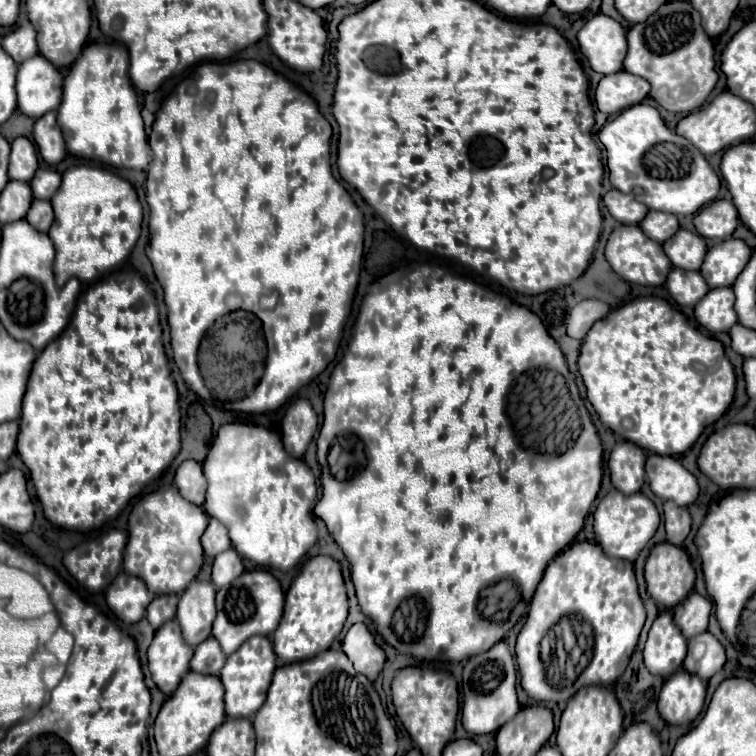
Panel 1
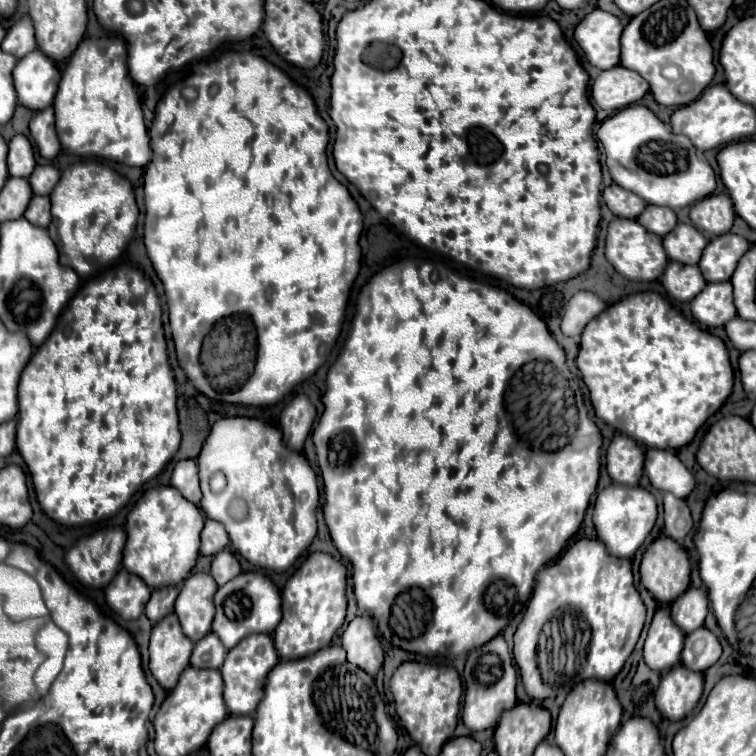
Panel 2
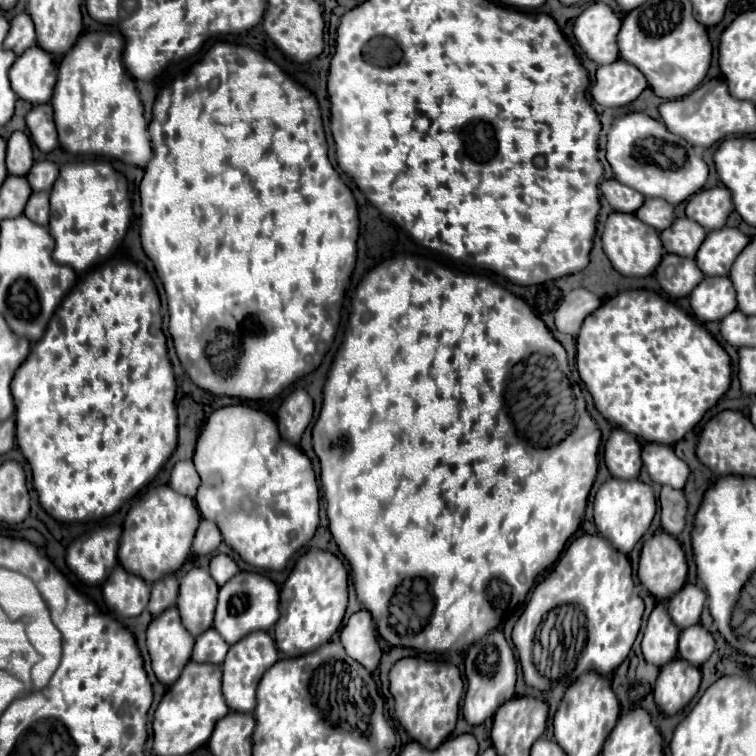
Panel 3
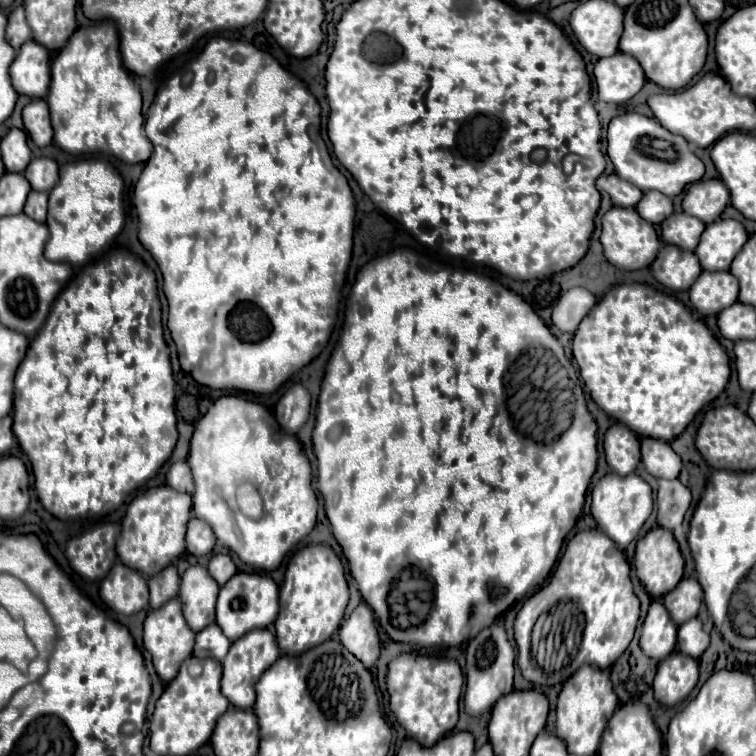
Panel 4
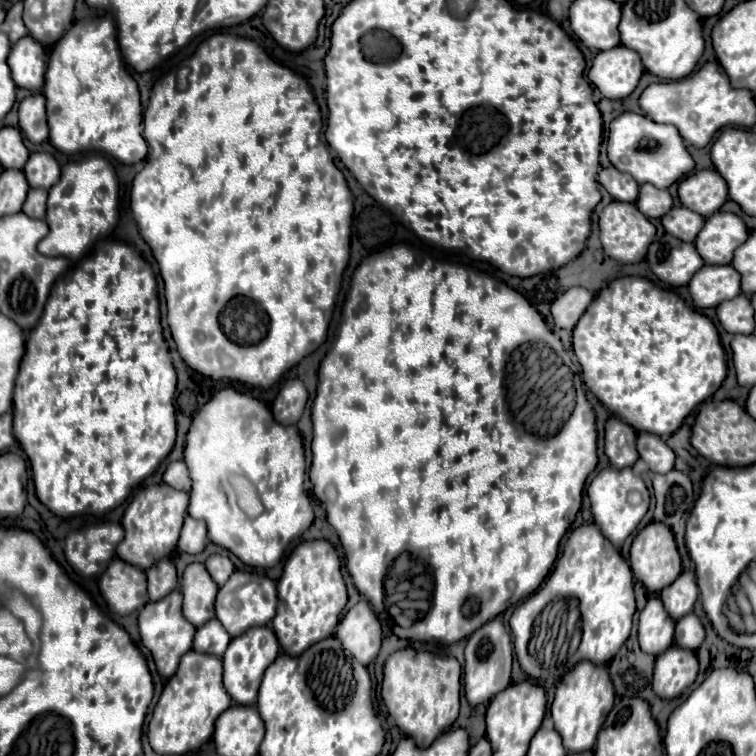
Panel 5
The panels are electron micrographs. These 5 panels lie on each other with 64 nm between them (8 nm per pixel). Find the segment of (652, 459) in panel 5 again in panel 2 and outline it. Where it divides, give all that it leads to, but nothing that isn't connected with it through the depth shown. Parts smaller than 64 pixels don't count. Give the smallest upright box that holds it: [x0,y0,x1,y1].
[644,448,696,500]

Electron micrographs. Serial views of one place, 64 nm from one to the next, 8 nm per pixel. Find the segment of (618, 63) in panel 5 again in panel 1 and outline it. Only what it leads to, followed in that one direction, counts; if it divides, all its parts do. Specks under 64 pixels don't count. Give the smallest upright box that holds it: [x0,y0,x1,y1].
[596,72,650,116]

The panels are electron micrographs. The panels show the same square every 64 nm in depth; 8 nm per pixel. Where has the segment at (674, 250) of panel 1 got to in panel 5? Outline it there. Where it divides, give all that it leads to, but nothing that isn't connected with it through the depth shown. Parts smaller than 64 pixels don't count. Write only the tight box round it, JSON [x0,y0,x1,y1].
[662,206,704,242]

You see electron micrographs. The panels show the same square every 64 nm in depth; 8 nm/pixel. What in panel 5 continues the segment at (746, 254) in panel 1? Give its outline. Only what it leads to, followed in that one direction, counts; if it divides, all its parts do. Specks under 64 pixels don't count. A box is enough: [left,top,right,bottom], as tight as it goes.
[696,212,748,266]

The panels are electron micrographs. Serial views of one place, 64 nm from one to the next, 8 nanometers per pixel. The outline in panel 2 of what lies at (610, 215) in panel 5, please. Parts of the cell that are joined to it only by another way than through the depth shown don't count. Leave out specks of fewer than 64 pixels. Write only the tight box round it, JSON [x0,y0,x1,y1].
[606,218,668,282]

